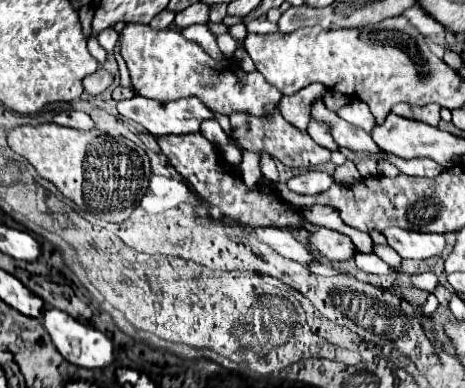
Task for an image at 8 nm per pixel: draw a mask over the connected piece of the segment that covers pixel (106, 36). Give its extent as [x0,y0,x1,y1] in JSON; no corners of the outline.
[96,28,118,56]

